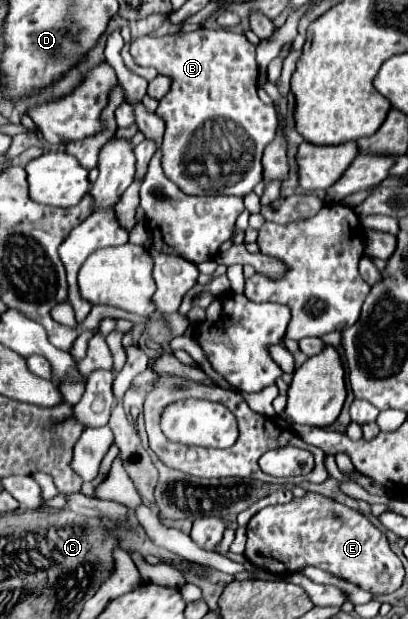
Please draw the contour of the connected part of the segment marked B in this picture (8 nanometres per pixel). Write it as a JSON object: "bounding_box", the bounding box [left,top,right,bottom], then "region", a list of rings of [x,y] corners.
{"bounding_box":[129,28,277,196],"region":[[[199,28],[189,34],[169,34],[163,38],[141,36],[129,48],[139,66],[153,66],[159,74],[171,76],[171,88],[159,102],[155,114],[165,122],[163,138],[163,172],[185,194],[233,194],[245,196],[261,182],[261,152],[273,140],[277,130],[277,114],[273,106],[265,106],[257,96],[257,62],[255,46],[245,34],[217,28]]]}

